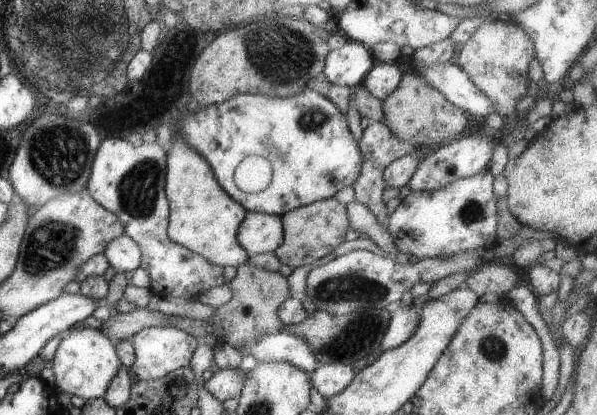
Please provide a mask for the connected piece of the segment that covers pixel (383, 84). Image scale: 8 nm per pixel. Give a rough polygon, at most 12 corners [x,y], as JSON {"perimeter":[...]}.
{"perimeter":[[394,64],[374,65],[362,81],[374,98],[386,98],[400,82]]}

